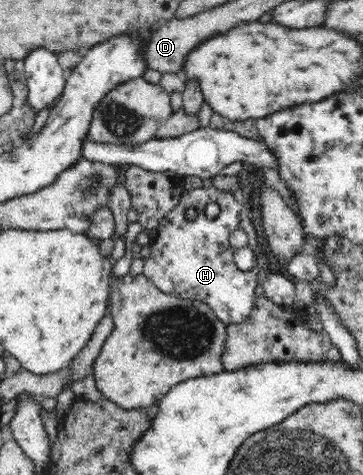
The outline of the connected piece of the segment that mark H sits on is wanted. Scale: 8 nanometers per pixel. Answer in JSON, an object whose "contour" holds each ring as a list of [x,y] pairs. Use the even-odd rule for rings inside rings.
{"contour":[[[201,187],[188,193],[184,192],[179,204],[173,210],[170,210],[165,215],[165,218],[160,220],[158,236],[150,244],[151,253],[149,257],[144,259],[144,276],[163,293],[172,294],[185,300],[197,300],[208,304],[214,310],[217,318],[227,326],[243,322],[254,309],[257,276],[260,275],[258,263],[263,255],[257,241],[257,234],[253,232],[243,207],[241,214],[232,216],[231,206],[233,204],[225,202],[225,198],[211,198],[213,192],[213,187]],[[209,203],[218,204],[220,209],[218,215],[210,219],[205,215],[205,207]],[[187,208],[198,208],[199,215],[193,222],[186,221],[185,217],[183,217],[183,212]],[[234,230],[243,230],[247,234],[248,245],[253,250],[255,258],[255,265],[250,271],[244,272],[240,270],[235,265],[235,261],[233,261],[233,254],[235,254],[236,250],[231,246],[229,236]]]}

